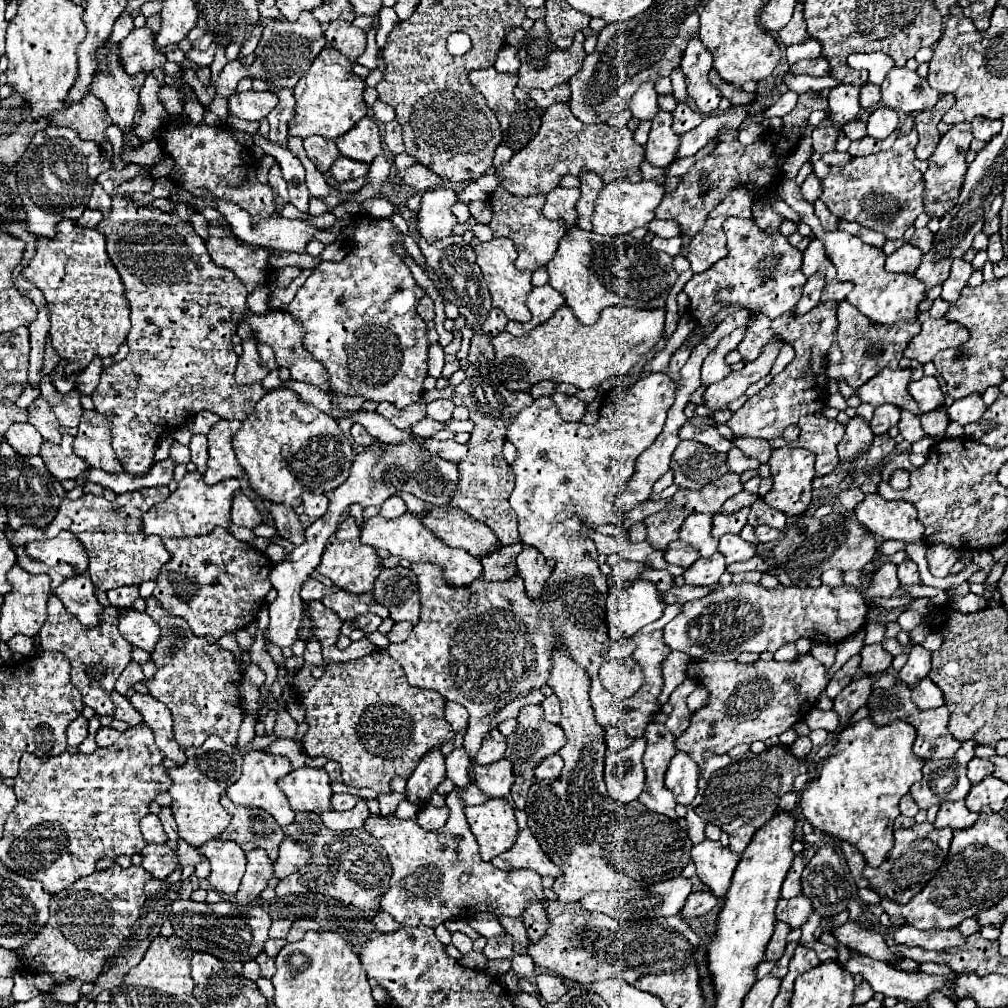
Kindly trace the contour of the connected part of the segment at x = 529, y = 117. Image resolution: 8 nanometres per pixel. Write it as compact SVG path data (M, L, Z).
M491 67L491 69L473 71L469 75L469 81L481 91L481 95L487 99L487 105L495 111L495 115L501 123L501 129L503 129L503 145L511 147L513 151L523 149L535 137L535 133L539 131L541 117L539 117L537 109L531 109L527 103L521 103L521 101L515 99L513 89L517 85L517 75L505 75L505 73L495 71L495 67Z

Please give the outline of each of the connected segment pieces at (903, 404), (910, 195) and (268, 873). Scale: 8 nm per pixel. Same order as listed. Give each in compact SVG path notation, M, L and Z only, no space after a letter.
M883 369L873 379L869 379L865 385L857 389L857 395L863 403L869 403L873 407L891 403L899 409L907 409L915 415L921 415L917 401L909 395L907 385L911 381L911 369Z
M911 129L909 133L899 135L895 145L887 151L879 151L869 157L853 157L847 165L831 167L823 179L821 201L839 219L857 221L867 229L883 233L887 239L901 239L923 213L925 183L921 171L913 167L917 141L917 131Z
M253 849L247 853L247 871L243 875L241 887L235 893L235 901L239 905L249 905L255 897L259 897L267 889L267 881L273 877L273 863L261 849Z

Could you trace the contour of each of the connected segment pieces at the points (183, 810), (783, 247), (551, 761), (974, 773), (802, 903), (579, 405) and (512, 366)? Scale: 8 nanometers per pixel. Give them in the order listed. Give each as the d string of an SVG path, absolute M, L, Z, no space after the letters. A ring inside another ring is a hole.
M215 735L209 737L203 747L189 747L185 755L185 765L169 769L169 777L173 779L173 787L169 789L169 795L173 797L171 811L177 821L181 839L191 843L193 847L201 847L209 839L219 837L221 831L225 831L225 827L229 825L231 815L221 807L219 799L223 791L239 779L243 757L239 755L237 745L227 745L221 737Z
M729 217L725 221L725 235L729 257L717 261L709 271L693 275L693 279L685 285L685 293L689 295L689 313L693 319L705 327L707 335L713 333L713 317L725 305L741 303L747 309L757 309L763 315L779 317L785 311L791 311L803 291L807 277L801 271L803 253L789 245L789 241L777 231L767 235L761 231L753 219L737 219Z
M549 755L543 759L543 763L539 767L533 769L533 775L539 781L541 779L555 779L559 775L561 767L563 767L563 759L559 755Z
M971 759L969 761L969 765L967 765L967 777L969 777L969 781L975 785L975 783L979 783L983 777L987 777L987 775L991 775L993 773L993 763L989 761L989 759Z
M799 895L795 899L779 899L777 903L777 919L791 925L791 929L801 927L801 923L805 923L811 911L811 901L805 895Z
M555 393L553 401L557 405L561 419L565 421L581 421L581 417L585 415L585 403L577 397L565 397L563 393Z
M563 305L553 313L551 319L531 329L531 333L527 333L525 337L511 337L507 331L493 337L497 363L501 367L499 379L509 391L529 391L535 383L543 379L573 383L579 389L599 387L609 377L627 375L633 369L633 365L639 363L641 357L657 345L657 341L663 337L663 329L665 329L665 309L635 309L635 307L613 305L601 311L599 321L595 325L585 327L575 319L573 311L567 305Z

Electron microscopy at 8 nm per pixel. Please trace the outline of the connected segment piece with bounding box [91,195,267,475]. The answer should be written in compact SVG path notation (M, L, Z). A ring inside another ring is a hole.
M119 195L119 203L113 203L107 221L99 221L97 229L107 237L107 255L111 257L121 281L125 285L125 297L131 307L131 331L127 335L129 355L103 371L101 383L93 391L95 409L111 423L111 445L125 473L147 475L153 467L155 445L169 429L185 425L197 411L213 411L221 419L243 421L257 401L267 393L261 383L239 385L235 383L237 355L233 351L231 337L237 333L237 323L245 311L245 285L223 267L217 267L193 227L171 215L171 223L155 221L157 209L137 207L133 201Z

